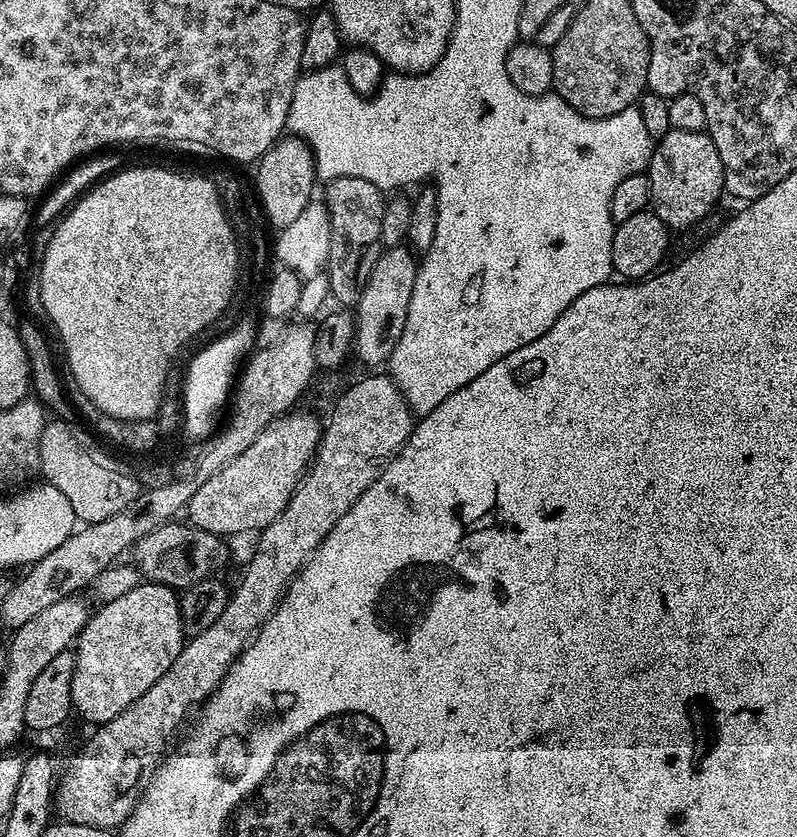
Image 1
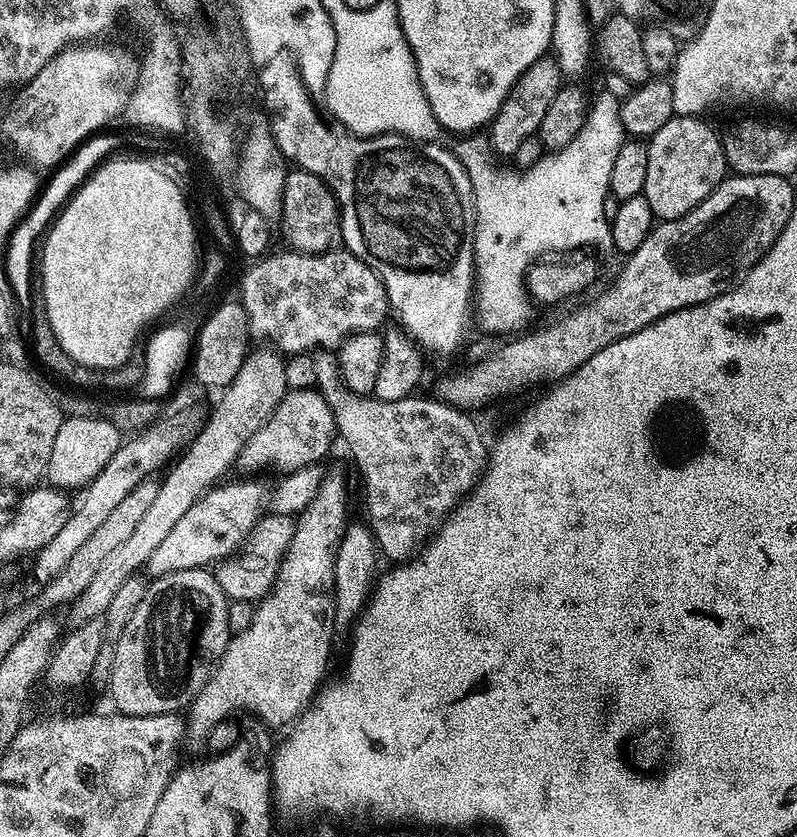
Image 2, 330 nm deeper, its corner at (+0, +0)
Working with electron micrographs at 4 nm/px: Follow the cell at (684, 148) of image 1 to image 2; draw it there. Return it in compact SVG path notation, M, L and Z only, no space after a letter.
M674 115L660 130L654 133L647 141L648 153L650 159L646 165L646 186L644 187L643 196L646 198L646 202L650 202L650 210L653 217L657 221L661 220L673 220L674 218L682 218L686 214L690 214L690 210L694 210L694 206L698 206L710 193L719 186L724 179L726 179L726 173L729 171L728 159L724 157L724 142L721 133L716 133L710 125L707 124L707 119L699 116L678 116Z

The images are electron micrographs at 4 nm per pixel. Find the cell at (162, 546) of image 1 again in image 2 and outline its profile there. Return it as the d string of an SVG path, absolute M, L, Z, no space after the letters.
M277 512L261 516L254 530L238 552L233 552L226 560L215 565L214 575L218 586L228 595L229 601L250 600L259 602L271 593L276 585L280 564L288 553L294 538L297 521L291 516L283 516Z

